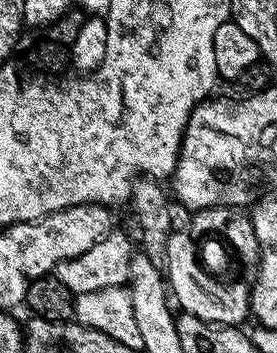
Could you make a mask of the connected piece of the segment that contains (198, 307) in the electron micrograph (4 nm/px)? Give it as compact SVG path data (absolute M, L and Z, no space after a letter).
M174 230L169 239L169 261L167 266L167 287L175 300L176 306L186 315L194 315L208 323L218 323L221 327L236 327L250 318L250 288L241 283L224 283L216 279L201 264L197 256L194 236L188 230Z

